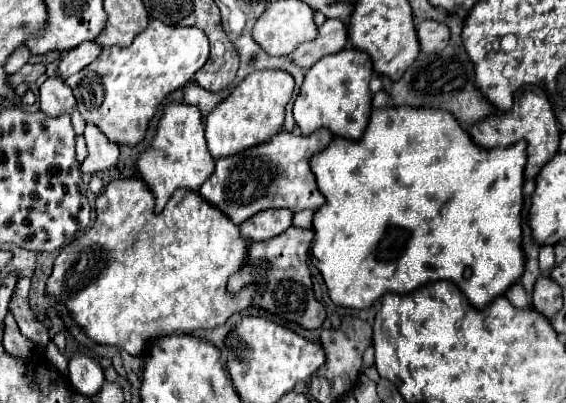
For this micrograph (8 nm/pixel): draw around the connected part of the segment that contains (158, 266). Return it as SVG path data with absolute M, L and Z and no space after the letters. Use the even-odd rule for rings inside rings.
M139 177L111 181L107 185L105 193L97 197L97 203L95 203L97 219L95 219L93 229L89 229L87 233L83 233L69 249L61 249L61 253L57 255L57 259L53 263L53 273L51 273L51 277L47 279L47 285L45 285L45 295L53 297L57 301L57 307L61 311L67 311L71 315L71 319L83 329L83 333L89 339L93 339L99 345L119 347L119 349L127 351L133 357L141 357L143 347L147 345L147 341L153 339L153 337L157 337L157 335L163 335L163 333L191 333L195 329L211 329L211 327L223 325L233 313L239 313L239 311L247 309L251 305L251 297L255 293L255 287L247 287L247 289L243 289L241 293L237 293L233 297L227 295L227 289L225 289L227 287L227 279L231 277L231 273L239 271L241 265L245 263L247 243L249 243L249 241L245 241L245 239L239 237L239 227L235 223L231 223L229 217L225 217L219 209L215 209L213 205L209 205L207 201L203 201L199 193L185 191L185 189L183 191L175 191L173 197L169 199L169 203L165 205L165 209L157 217L153 213L153 207L155 207L155 199L153 199L149 187Z

